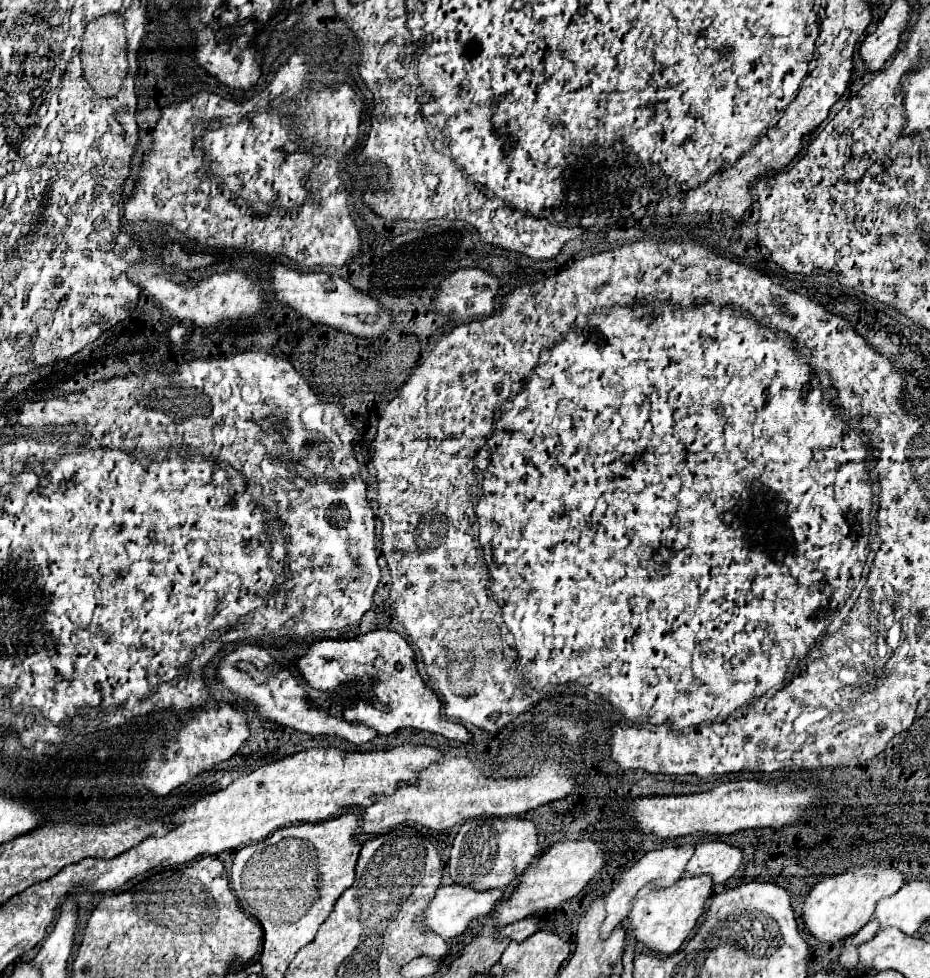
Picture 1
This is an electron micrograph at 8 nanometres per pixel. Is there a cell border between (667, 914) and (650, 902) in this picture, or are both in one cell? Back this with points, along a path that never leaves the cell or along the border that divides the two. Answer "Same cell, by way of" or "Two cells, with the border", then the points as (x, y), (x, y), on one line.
Same cell, by way of (659, 911)

